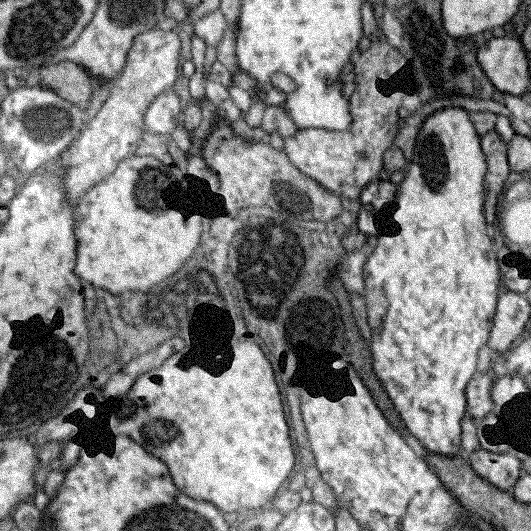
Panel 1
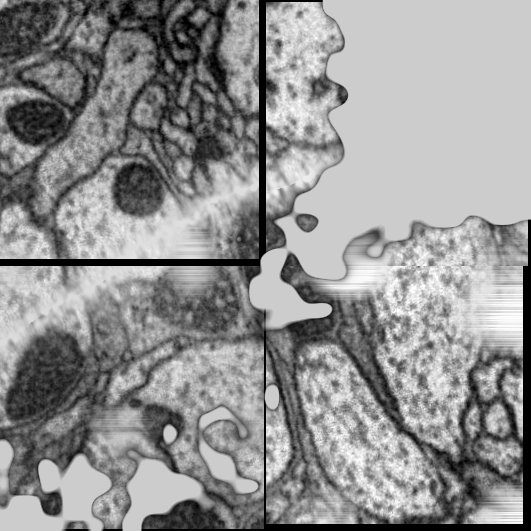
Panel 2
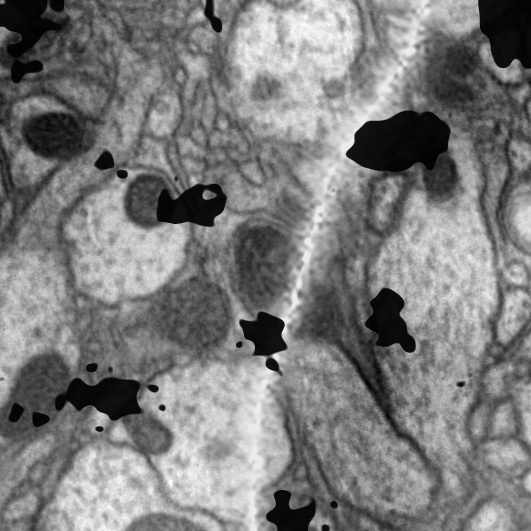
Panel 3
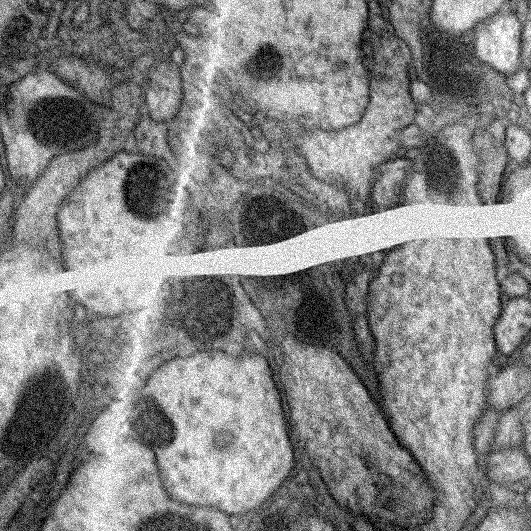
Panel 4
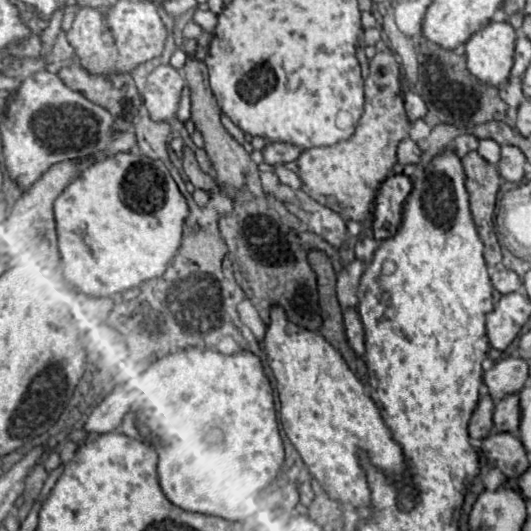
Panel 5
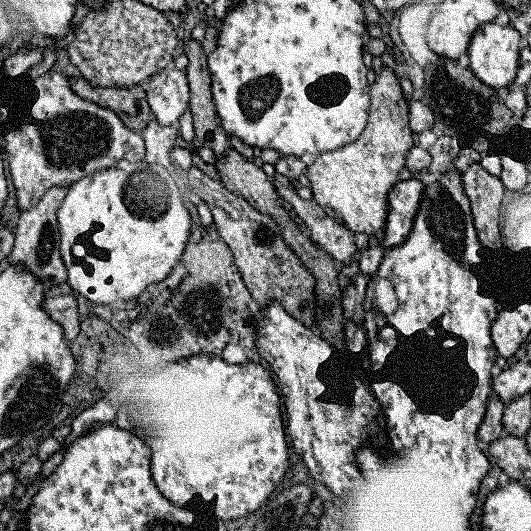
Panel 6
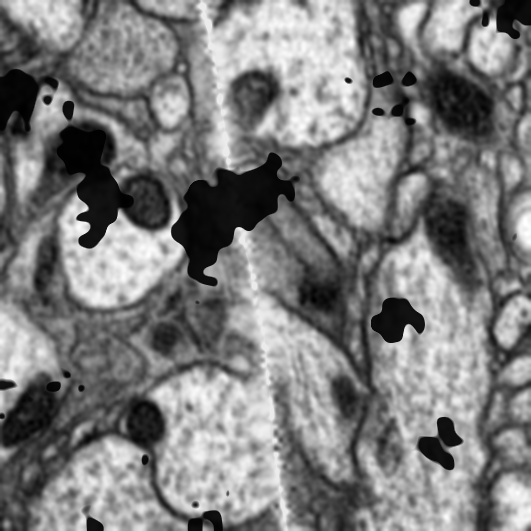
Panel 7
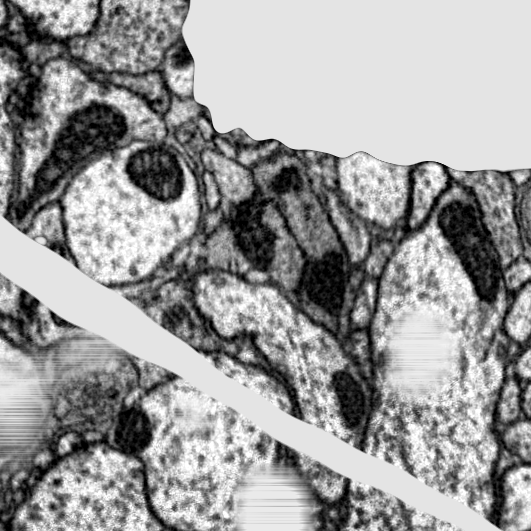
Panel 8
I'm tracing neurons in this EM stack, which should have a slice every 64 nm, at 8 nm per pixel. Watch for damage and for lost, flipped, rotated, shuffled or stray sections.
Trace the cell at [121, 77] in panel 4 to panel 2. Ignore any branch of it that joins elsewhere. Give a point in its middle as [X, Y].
[58, 76]

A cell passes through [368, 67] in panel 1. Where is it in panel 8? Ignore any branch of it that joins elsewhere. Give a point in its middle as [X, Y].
[376, 171]

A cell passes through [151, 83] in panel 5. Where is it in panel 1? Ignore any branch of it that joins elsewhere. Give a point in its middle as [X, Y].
[161, 117]

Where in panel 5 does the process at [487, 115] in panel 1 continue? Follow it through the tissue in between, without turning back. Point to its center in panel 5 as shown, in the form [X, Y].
[463, 145]

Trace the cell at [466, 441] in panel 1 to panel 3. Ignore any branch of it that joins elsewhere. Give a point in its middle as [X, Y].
[479, 427]

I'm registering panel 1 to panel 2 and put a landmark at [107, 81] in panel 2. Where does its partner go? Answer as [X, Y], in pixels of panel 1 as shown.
[123, 84]

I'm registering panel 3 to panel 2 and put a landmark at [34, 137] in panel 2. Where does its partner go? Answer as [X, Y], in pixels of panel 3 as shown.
[48, 148]

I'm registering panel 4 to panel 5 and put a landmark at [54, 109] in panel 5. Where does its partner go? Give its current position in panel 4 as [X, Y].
[55, 105]

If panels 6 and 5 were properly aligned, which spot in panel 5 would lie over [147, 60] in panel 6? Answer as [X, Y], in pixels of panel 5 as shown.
[142, 54]

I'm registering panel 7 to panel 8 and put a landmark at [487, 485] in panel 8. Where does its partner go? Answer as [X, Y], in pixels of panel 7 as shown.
[481, 486]

